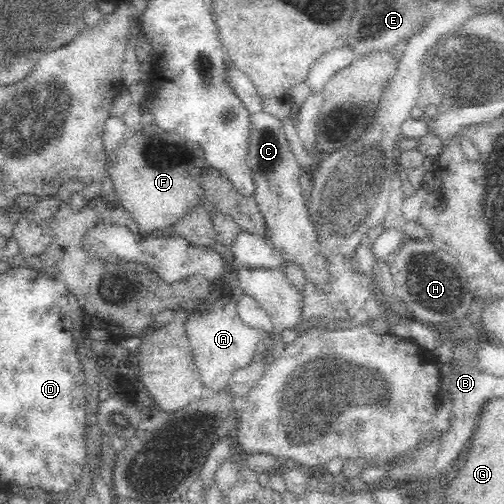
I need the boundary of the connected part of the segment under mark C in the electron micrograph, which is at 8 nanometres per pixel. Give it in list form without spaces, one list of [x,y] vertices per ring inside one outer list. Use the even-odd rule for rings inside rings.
[[[260,110],[248,112],[246,116],[246,152],[245,163],[249,165],[255,180],[257,195],[255,201],[266,217],[266,224],[274,248],[277,248],[285,258],[297,260],[305,270],[307,278],[317,284],[322,284],[326,278],[324,271],[324,256],[326,255],[317,242],[314,231],[320,228],[310,225],[304,213],[302,196],[297,177],[301,168],[296,163],[290,142],[286,139],[283,121],[272,114]]]

